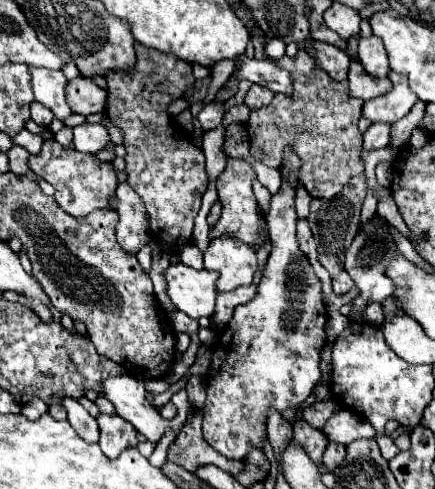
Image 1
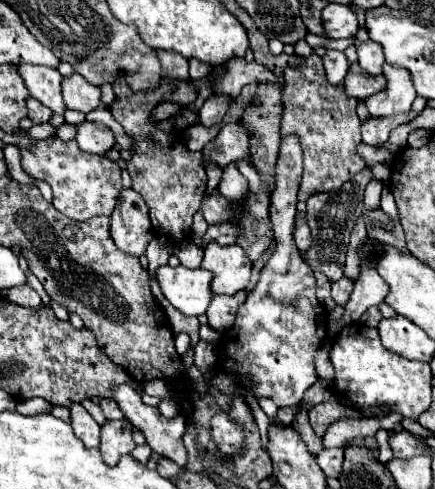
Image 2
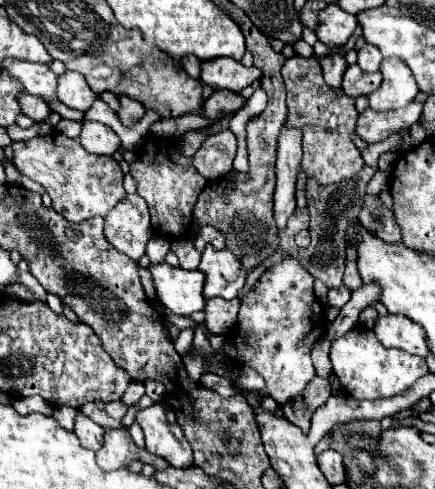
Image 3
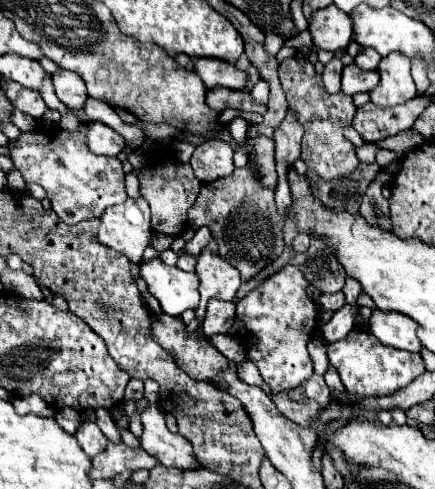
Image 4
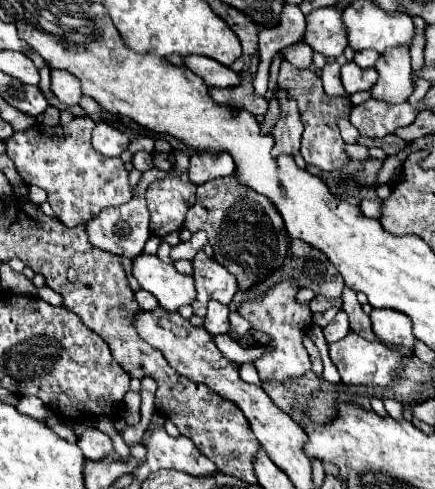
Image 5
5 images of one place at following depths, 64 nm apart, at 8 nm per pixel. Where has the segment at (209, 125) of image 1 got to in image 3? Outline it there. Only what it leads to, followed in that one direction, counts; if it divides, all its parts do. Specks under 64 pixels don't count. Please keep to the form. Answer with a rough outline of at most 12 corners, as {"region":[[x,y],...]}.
{"region":[[218,90],[204,102],[204,118],[214,122],[240,110],[240,94]]}

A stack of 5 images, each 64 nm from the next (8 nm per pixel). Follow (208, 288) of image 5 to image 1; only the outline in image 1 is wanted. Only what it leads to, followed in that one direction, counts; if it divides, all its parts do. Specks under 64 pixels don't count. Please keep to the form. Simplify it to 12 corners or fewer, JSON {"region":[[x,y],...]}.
{"region":[[236,236],[214,238],[204,268],[220,274],[220,292],[252,284],[252,246]]}

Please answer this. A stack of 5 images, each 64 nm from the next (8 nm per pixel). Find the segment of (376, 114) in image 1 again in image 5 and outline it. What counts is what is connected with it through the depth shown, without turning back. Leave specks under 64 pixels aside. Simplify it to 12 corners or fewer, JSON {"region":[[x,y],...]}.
{"region":[[408,48],[378,58],[372,98],[402,104],[414,92]]}

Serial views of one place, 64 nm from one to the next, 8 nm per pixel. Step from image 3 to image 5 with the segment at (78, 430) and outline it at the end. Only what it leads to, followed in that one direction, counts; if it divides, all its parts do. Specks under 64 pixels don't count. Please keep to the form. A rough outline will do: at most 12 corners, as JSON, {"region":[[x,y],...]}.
{"region":[[98,428],[84,430],[78,446],[88,460],[100,460],[114,450]]}

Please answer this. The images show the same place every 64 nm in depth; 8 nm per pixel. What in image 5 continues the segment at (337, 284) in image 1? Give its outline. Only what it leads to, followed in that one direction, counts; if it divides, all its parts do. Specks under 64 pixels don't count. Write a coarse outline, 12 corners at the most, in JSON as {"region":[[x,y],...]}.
{"region":[[316,296],[310,302],[312,312],[342,308],[342,300],[324,300]]}

